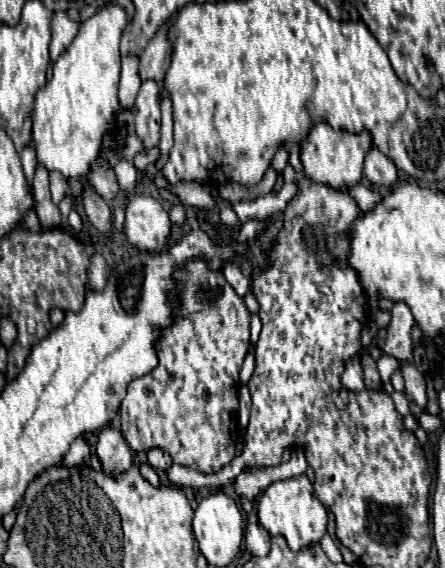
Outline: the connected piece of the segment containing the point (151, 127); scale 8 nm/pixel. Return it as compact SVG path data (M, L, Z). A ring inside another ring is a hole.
M143 80L133 106L133 114L135 114L137 136L143 140L145 148L159 144L159 126L161 126L159 98L161 98L161 86L155 80Z

